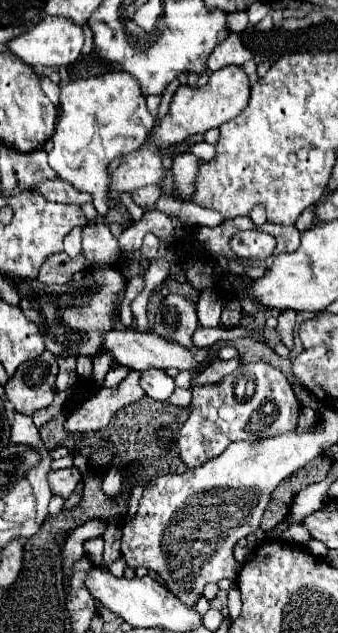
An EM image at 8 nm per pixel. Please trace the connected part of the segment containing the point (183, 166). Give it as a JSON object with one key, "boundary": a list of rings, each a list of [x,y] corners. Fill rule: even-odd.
{"boundary":[[[177,154],[173,156],[173,176],[175,176],[175,186],[179,192],[181,200],[187,200],[193,194],[193,182],[197,174],[197,156],[193,154]]]}

